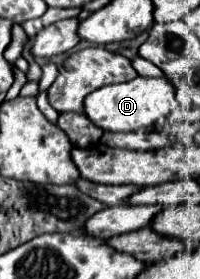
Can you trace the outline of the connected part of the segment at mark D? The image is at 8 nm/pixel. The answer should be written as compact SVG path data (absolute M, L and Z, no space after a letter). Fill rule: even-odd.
M135 77L127 83L113 83L89 93L83 101L85 115L93 121L93 125L101 127L103 131L137 131L153 125L161 115L169 115L177 107L175 89L165 79L147 79Z

